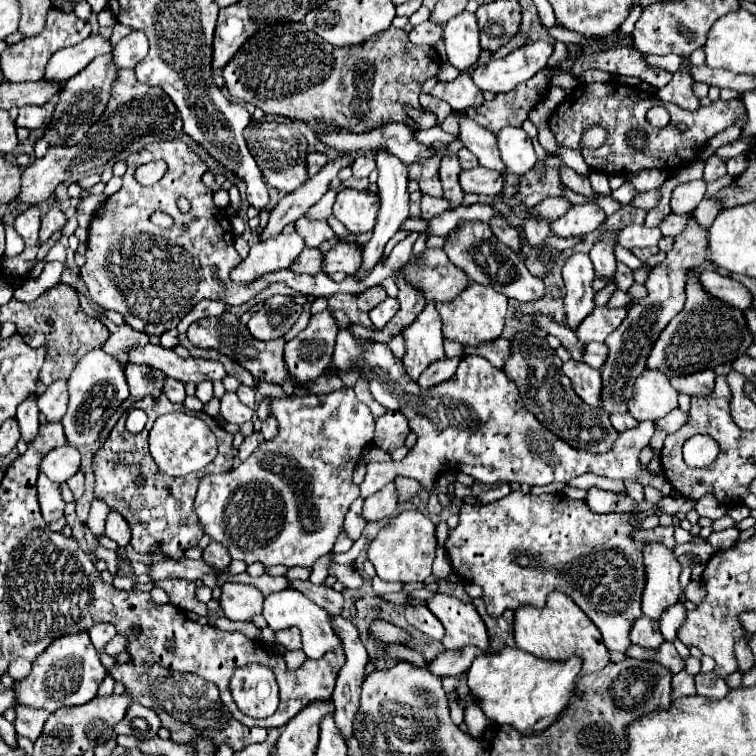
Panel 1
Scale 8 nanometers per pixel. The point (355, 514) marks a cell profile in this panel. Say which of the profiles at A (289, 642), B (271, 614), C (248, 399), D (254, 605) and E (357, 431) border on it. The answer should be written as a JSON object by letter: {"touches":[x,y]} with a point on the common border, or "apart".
{"A":"apart","B":"apart","C":"apart","D":"apart","E":{"touches":[347,512]}}

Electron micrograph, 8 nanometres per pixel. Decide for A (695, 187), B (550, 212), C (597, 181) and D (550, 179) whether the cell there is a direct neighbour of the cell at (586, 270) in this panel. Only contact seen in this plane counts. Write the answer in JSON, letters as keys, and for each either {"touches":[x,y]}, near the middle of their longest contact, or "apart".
{"A":"apart","B":"apart","C":"apart","D":"apart"}

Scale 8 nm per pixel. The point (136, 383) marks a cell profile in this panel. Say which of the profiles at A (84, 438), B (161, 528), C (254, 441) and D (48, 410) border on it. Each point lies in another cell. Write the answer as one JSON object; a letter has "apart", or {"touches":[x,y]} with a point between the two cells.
{"A":{"touches":[125,379]},"B":{"touches":[150,396]},"C":"apart","D":"apart"}

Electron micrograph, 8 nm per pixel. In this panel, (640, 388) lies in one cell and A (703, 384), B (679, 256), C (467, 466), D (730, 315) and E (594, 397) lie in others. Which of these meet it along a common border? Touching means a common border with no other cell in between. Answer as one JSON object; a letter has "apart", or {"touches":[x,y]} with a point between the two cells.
{"A":{"touches":[673,386]},"B":{"touches":[632,389]},"C":{"touches":[646,420]},"D":{"touches":[658,371]},"E":"apart"}

